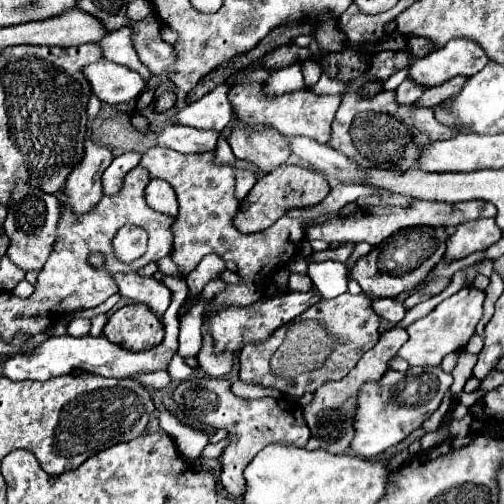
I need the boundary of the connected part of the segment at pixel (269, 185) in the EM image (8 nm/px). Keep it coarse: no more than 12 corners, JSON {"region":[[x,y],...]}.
{"region":[[282,164],[258,178],[234,226],[266,230],[286,210],[320,204],[320,172]]}

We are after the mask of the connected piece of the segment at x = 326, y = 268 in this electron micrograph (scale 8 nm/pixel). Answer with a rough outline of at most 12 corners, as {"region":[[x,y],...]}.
{"region":[[308,262],[308,276],[322,298],[346,292],[346,265]]}

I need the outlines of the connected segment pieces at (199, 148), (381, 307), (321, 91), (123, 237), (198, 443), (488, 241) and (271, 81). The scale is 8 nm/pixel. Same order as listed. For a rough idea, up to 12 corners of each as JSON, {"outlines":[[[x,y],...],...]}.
{"outlines":[[[166,126],[158,146],[182,154],[216,150],[220,134]],[[374,298],[378,316],[392,326],[406,314],[404,304],[396,298]],[[323,73],[311,87],[316,95],[343,94],[347,82],[340,82]],[[140,226],[120,228],[112,240],[124,264],[146,252],[148,234]],[[166,410],[160,426],[188,462],[208,444],[204,432],[184,426]],[[494,218],[470,220],[448,236],[450,264],[502,238]],[[300,64],[274,70],[264,84],[272,96],[306,88]]]}

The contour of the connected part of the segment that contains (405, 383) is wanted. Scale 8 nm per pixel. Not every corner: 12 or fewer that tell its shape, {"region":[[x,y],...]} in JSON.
{"region":[[388,370],[358,394],[360,458],[402,442],[440,406],[452,374]]}

